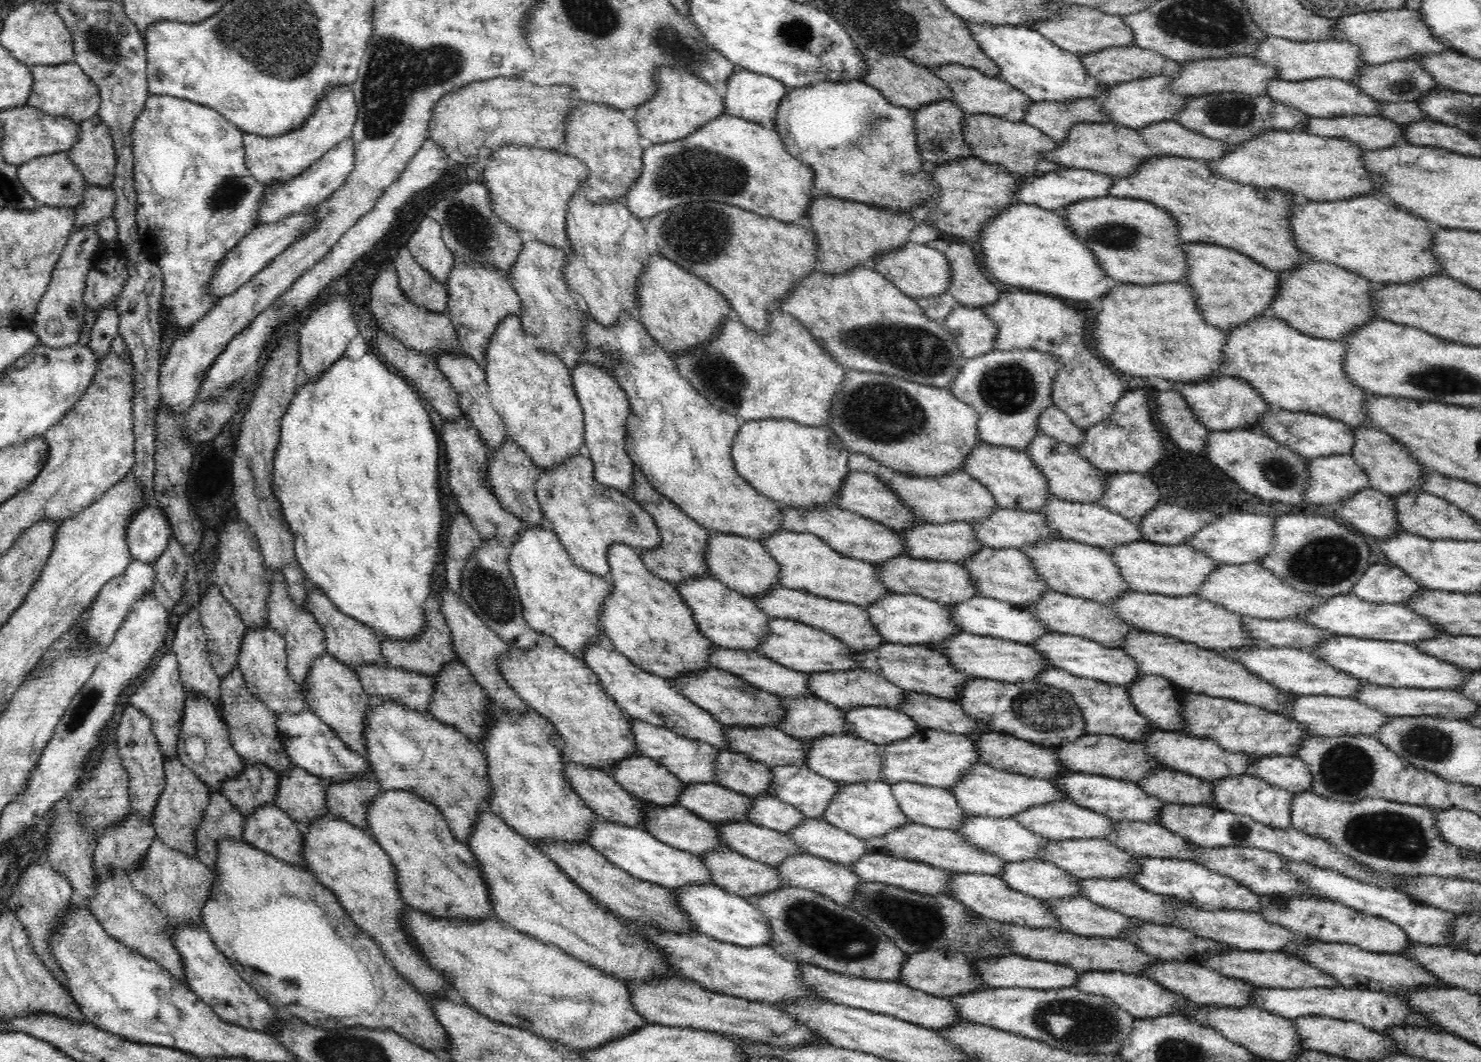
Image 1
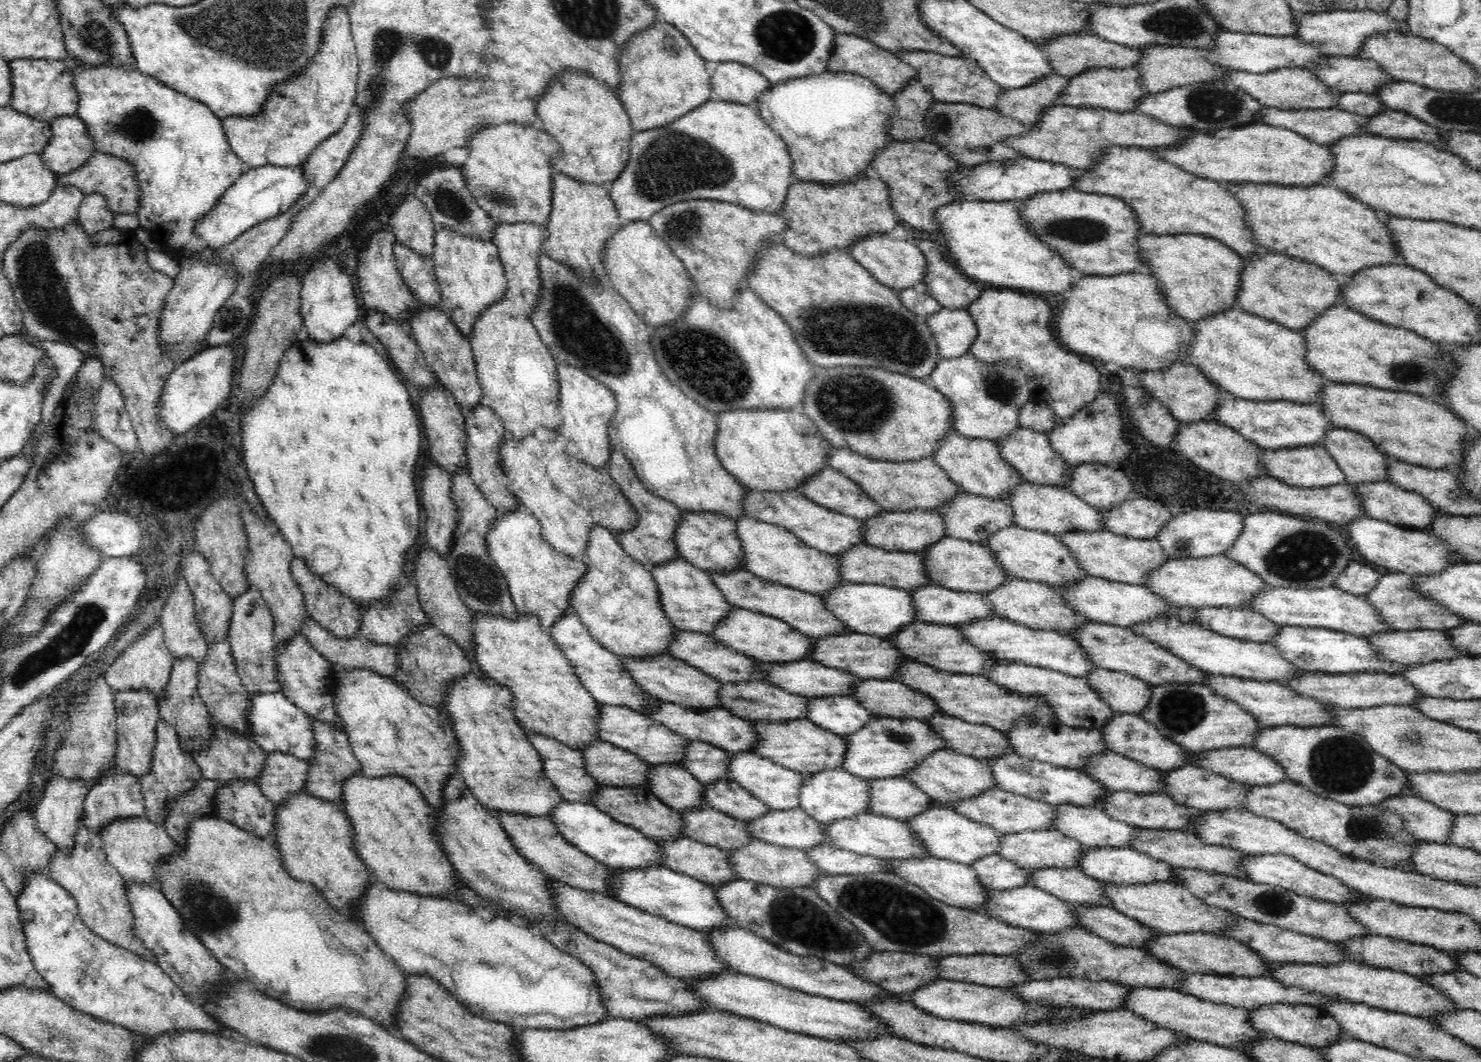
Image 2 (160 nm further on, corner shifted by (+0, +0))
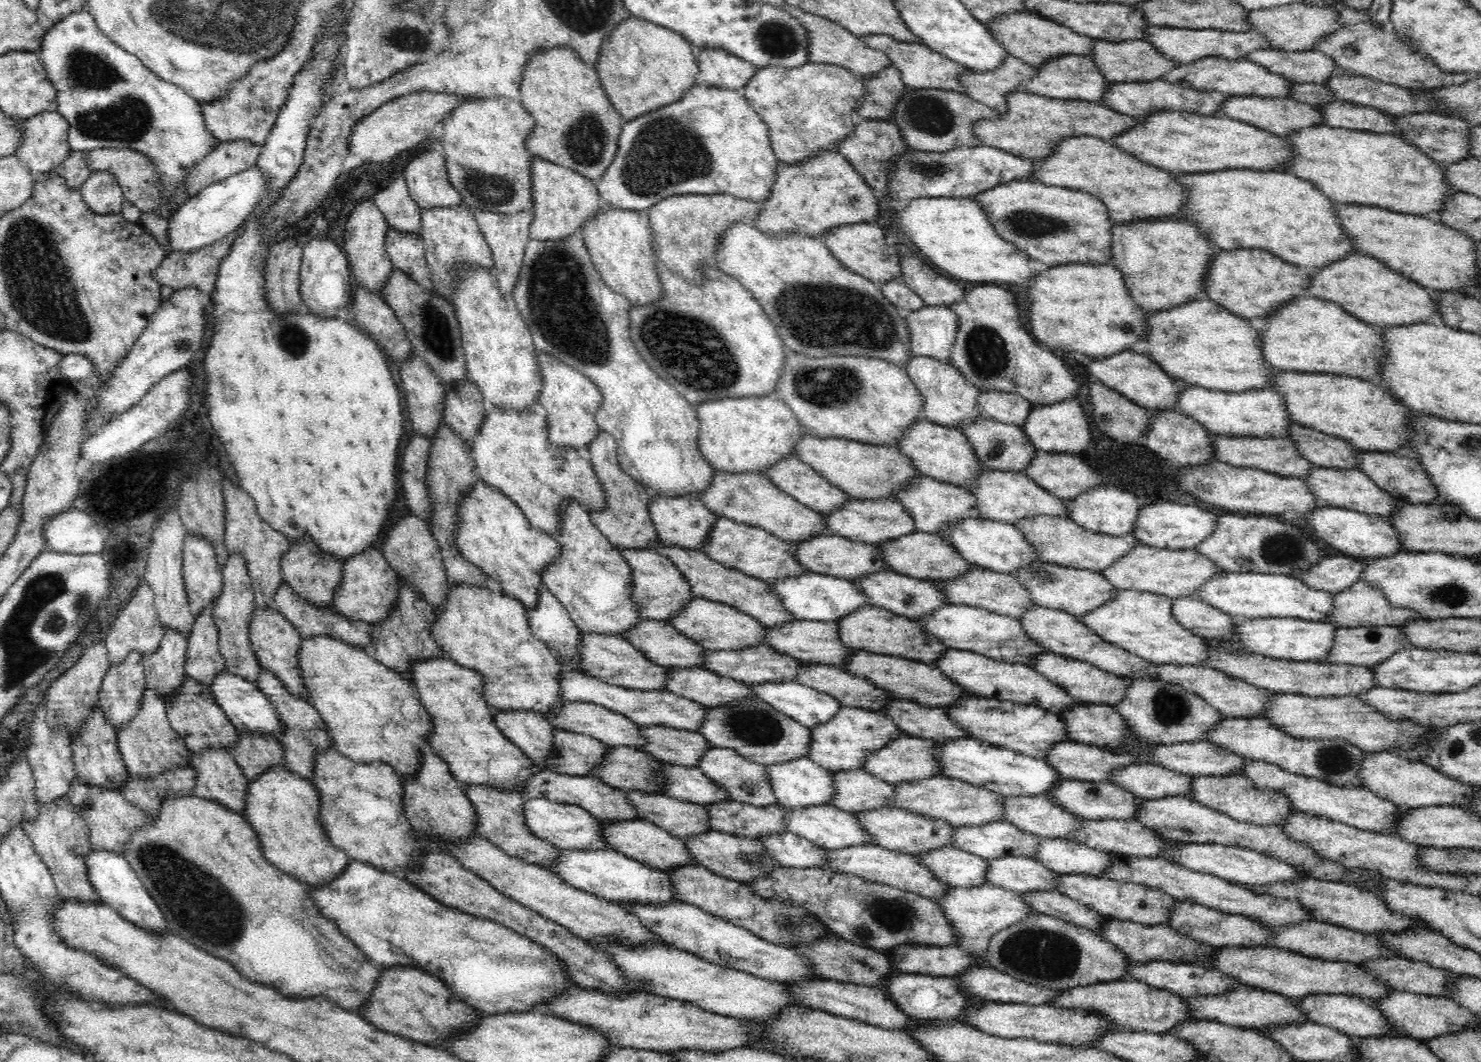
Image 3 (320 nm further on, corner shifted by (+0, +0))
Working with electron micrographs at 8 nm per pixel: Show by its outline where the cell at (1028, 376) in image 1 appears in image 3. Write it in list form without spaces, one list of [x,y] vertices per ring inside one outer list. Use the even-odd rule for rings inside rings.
[[[912,355],[906,362],[906,366],[903,366],[903,370],[910,377],[910,381],[918,386],[918,391],[922,395],[922,401],[924,401],[922,418],[940,426],[959,429],[960,426],[966,426],[976,417],[988,417],[982,415],[978,407],[978,394],[982,394],[983,390],[968,383],[954,365],[942,363],[927,356]]]

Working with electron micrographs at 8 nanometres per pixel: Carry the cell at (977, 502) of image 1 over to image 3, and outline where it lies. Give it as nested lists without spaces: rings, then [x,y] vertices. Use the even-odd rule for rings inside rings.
[[[804,434],[796,448],[795,454],[832,486],[841,488],[854,499],[888,499],[911,483],[914,477],[924,475],[915,469],[913,462],[900,453],[896,446],[875,446],[862,442],[850,441],[846,438],[818,439]]]

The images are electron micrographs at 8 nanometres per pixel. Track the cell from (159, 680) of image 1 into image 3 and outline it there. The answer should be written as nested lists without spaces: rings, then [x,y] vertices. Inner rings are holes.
[[[142,581],[133,592],[130,600],[119,610],[119,613],[110,621],[105,646],[110,664],[117,665],[122,662],[131,652],[149,655],[153,653],[162,638],[164,638],[165,628],[160,621],[157,608],[155,607],[155,596],[150,585]]]

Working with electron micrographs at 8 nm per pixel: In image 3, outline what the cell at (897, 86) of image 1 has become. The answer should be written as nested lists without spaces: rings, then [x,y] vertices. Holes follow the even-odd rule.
[[[784,3],[780,7],[788,14],[792,15],[794,19],[798,19],[798,21],[806,27],[806,31],[808,31],[807,38],[809,38],[807,59],[810,62],[838,65],[839,67],[850,70],[863,78],[875,75],[882,69],[893,65],[887,54],[884,54],[881,50],[866,46],[866,43],[861,37],[850,33],[842,26],[839,26],[826,18],[804,12],[802,9],[794,7],[788,3]]]

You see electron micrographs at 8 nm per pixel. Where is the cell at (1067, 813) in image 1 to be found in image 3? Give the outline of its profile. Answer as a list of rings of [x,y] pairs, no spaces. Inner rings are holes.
[[[930,777],[918,782],[901,782],[893,784],[893,806],[909,810],[914,814],[926,815],[928,818],[941,818],[954,827],[960,825],[978,826],[990,821],[1001,821],[1003,811],[1002,794],[986,790],[981,786],[948,777]]]

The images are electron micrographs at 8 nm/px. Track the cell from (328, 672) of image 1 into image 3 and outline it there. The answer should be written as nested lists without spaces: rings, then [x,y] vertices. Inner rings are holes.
[[[258,606],[254,609],[251,616],[250,626],[250,649],[259,660],[259,664],[264,669],[274,673],[278,679],[284,682],[286,689],[296,697],[309,702],[309,692],[302,682],[301,670],[298,668],[298,657],[302,636],[299,630],[281,612],[274,607],[262,609]]]

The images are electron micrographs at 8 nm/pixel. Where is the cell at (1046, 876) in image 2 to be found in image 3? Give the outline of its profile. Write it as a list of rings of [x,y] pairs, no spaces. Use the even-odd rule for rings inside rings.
[[[1006,856],[987,860],[986,884],[1024,894],[1058,890],[1060,875],[1033,859]]]

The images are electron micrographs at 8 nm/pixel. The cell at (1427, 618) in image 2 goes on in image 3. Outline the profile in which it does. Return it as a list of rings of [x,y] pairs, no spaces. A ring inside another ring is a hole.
[[[1358,581],[1355,582],[1354,585],[1349,586],[1348,589],[1333,593],[1333,600],[1335,600],[1333,611],[1324,622],[1333,624],[1336,628],[1354,628],[1357,626],[1399,627],[1406,621],[1411,621],[1412,619],[1424,619],[1423,616],[1419,616],[1417,612],[1414,612],[1409,608],[1392,606],[1389,603],[1389,599],[1383,596],[1381,590],[1374,588],[1371,584],[1367,584],[1367,582]]]

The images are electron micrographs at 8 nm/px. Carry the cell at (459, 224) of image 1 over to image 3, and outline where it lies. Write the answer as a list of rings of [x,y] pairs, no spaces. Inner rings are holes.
[[[438,151],[420,152],[403,166],[403,177],[407,182],[410,196],[418,203],[422,209],[433,209],[434,207],[451,207],[456,205],[466,205],[472,213],[476,208],[470,207],[462,200],[461,194],[452,186],[446,170],[446,160],[440,156]]]

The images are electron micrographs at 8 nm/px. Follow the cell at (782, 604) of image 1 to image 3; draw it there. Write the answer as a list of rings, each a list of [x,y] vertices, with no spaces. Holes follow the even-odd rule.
[[[662,539],[649,549],[671,559],[674,566],[677,566],[677,569],[689,582],[691,591],[696,597],[730,605],[749,614],[752,618],[757,618],[764,626],[768,627],[796,620],[794,615],[785,609],[783,602],[777,597],[777,594],[774,594],[773,590],[763,580],[751,577],[729,566],[724,566],[702,551],[686,549],[678,545],[668,546]]]

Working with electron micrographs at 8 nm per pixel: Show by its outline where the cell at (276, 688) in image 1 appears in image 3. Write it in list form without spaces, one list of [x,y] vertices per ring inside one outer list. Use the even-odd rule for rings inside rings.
[[[230,553],[225,567],[221,568],[222,592],[213,600],[211,615],[218,629],[218,647],[225,658],[228,672],[257,684],[259,664],[254,651],[250,649],[249,626],[256,608],[255,594],[251,587],[246,561],[240,553]]]

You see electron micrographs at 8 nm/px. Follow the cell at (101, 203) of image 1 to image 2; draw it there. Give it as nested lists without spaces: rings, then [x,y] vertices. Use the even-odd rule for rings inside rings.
[[[96,151],[86,162],[86,164],[57,176],[57,184],[74,185],[84,193],[84,196],[90,193],[100,193],[106,197],[106,203],[110,211],[114,214],[132,214],[140,208],[140,198],[142,191],[138,189],[138,179],[136,179],[136,169],[130,162],[123,162],[116,156],[111,156],[102,151]]]

